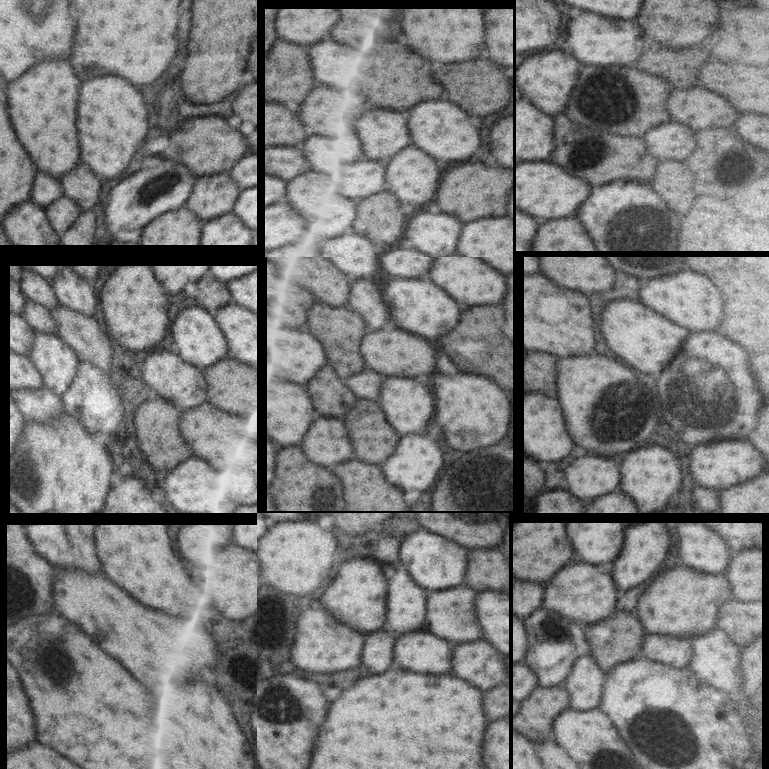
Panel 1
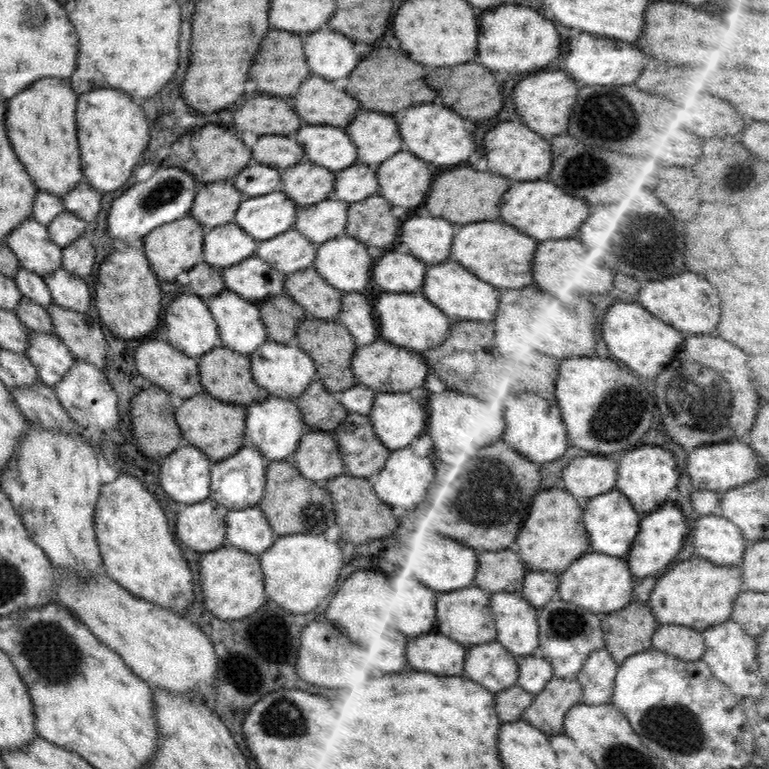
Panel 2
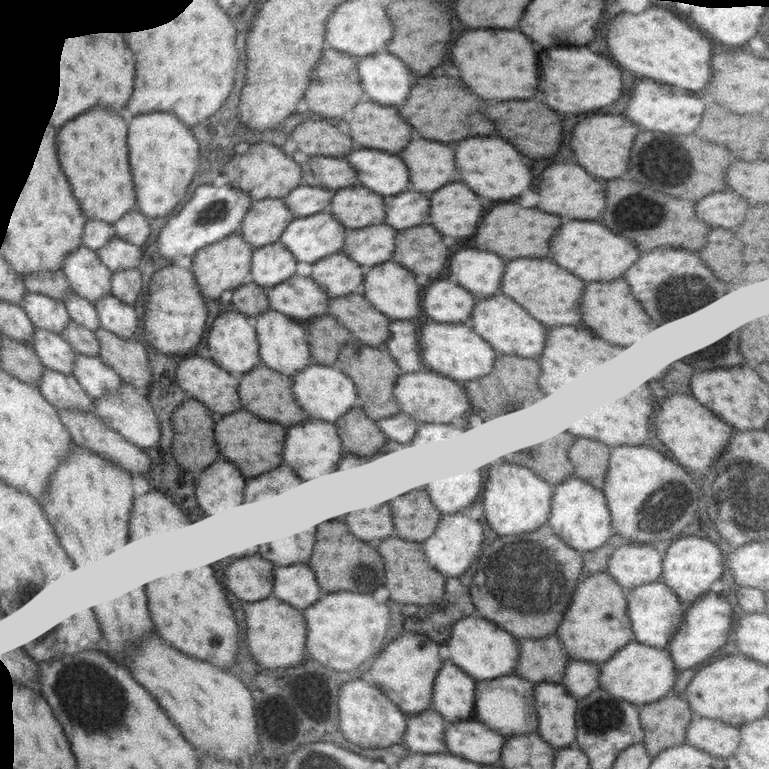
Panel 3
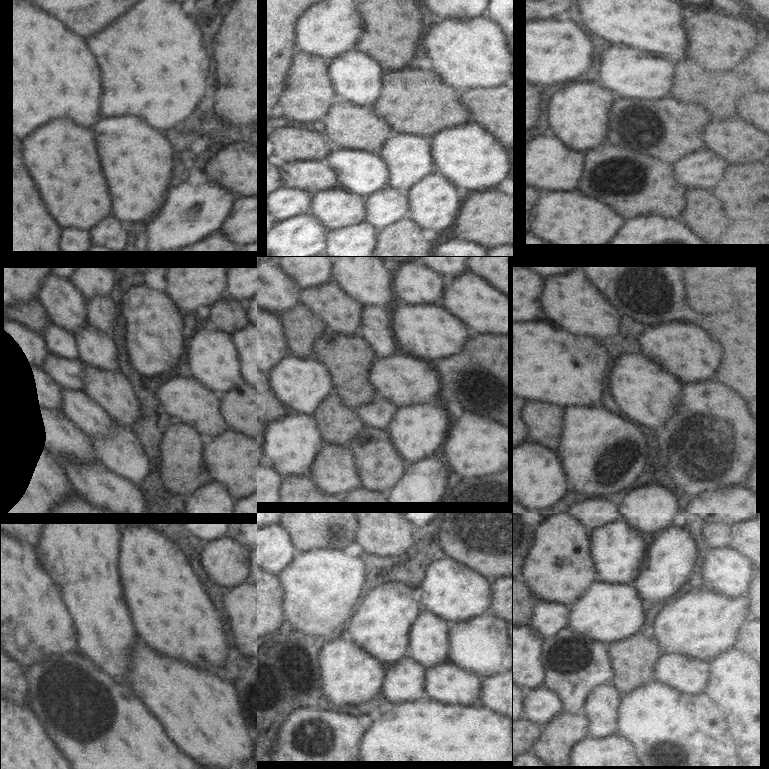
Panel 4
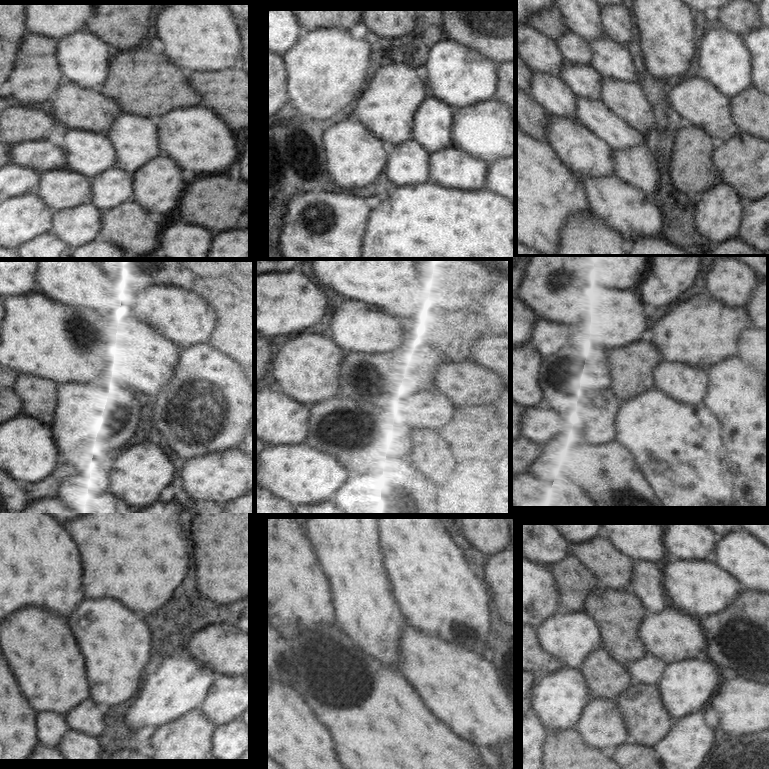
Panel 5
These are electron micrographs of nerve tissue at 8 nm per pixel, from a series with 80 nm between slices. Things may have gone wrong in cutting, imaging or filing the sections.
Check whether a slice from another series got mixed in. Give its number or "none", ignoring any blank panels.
none

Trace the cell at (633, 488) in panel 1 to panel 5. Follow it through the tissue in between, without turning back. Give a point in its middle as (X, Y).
(137, 477)

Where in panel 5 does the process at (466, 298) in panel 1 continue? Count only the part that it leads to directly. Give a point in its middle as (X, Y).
(751, 564)

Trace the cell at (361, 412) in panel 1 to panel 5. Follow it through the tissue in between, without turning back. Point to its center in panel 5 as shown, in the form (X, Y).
(640, 707)

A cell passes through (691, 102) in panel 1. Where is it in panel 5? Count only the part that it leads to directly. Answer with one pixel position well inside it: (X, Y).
(465, 383)

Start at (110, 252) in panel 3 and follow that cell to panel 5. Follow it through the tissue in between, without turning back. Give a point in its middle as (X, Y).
(80, 750)

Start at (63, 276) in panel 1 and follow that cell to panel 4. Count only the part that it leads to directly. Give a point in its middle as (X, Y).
(96, 349)

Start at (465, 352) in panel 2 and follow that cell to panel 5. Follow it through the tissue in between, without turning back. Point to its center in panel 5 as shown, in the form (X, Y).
(747, 636)

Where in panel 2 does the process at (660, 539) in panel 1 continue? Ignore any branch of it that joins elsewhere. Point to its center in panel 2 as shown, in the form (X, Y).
(660, 535)

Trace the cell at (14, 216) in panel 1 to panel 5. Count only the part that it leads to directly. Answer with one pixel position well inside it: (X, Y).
(581, 14)

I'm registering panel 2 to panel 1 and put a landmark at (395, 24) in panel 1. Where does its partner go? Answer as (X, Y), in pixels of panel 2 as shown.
(384, 28)

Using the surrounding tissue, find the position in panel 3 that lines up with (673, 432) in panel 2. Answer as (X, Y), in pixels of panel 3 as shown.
(715, 525)

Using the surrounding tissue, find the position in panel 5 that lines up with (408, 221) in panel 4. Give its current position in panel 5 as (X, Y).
(128, 203)

